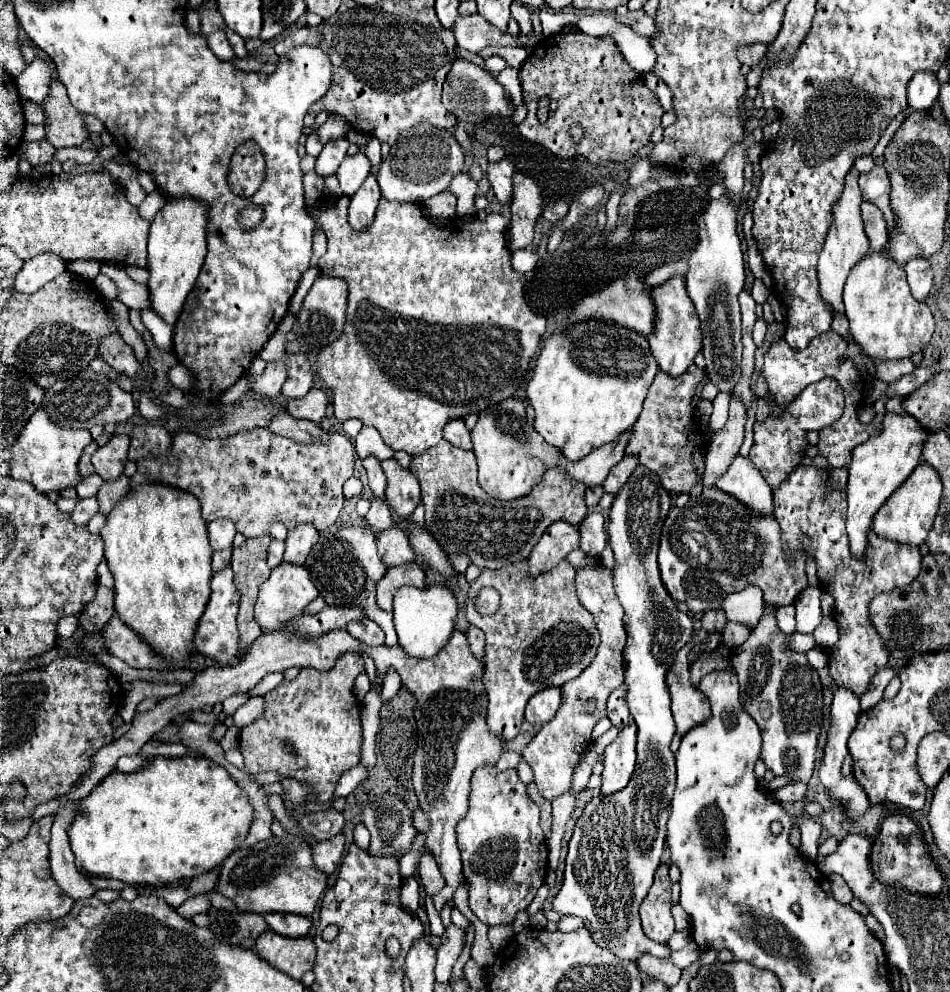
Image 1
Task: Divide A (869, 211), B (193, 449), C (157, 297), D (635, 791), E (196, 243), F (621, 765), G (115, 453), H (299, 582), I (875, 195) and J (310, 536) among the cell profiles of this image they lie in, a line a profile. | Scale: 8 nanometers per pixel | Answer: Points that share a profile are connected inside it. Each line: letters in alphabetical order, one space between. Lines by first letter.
A
B
C E
D
F
G
H
I
J

